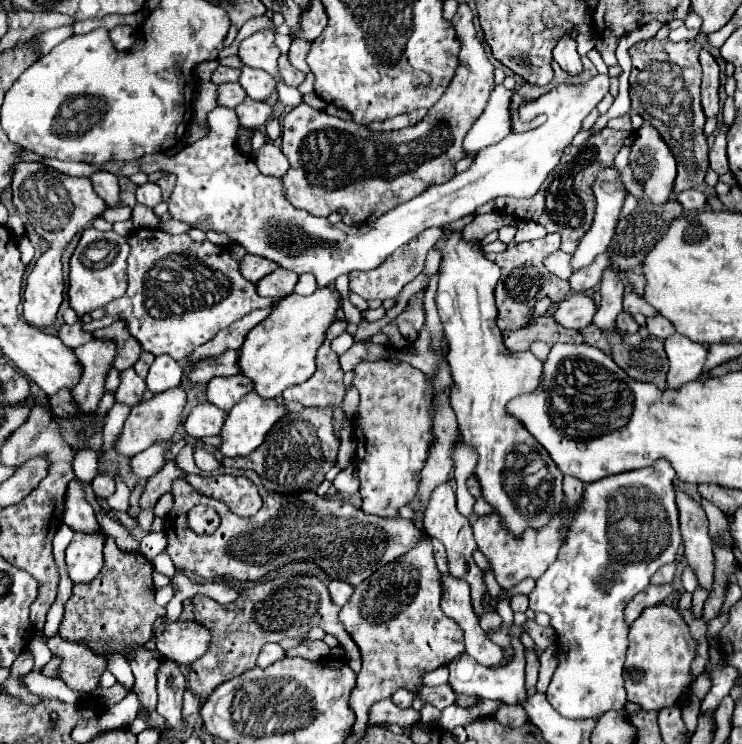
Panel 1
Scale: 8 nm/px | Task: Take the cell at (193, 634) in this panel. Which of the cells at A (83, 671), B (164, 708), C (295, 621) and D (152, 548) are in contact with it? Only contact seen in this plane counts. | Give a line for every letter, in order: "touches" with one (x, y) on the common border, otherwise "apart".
A: apart
B: touches (171, 659)
C: touches (209, 641)
D: apart

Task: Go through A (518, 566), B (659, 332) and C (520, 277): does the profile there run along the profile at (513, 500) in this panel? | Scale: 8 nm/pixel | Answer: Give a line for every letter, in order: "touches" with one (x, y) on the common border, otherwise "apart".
A: touches (526, 530)
B: apart
C: touches (494, 288)

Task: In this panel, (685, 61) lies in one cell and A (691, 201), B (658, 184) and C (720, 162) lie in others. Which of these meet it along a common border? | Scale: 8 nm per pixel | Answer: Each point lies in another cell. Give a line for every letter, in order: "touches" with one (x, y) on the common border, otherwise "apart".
A: touches (688, 189)
B: touches (670, 151)
C: touches (707, 157)

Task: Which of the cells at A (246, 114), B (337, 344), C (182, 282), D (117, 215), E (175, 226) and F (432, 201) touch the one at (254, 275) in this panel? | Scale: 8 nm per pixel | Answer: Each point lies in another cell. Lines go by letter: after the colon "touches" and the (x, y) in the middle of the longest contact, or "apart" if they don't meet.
A: apart
B: apart
C: touches (243, 275)
D: apart
E: apart
F: touches (264, 258)

